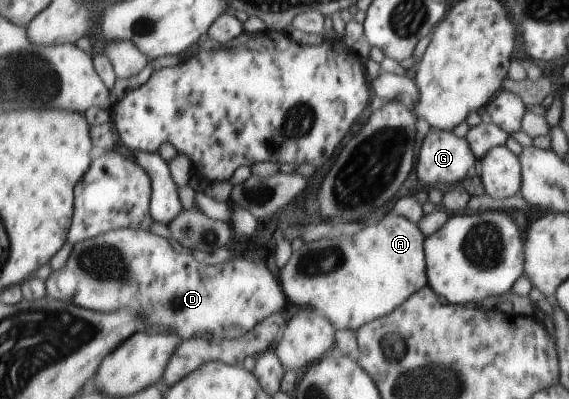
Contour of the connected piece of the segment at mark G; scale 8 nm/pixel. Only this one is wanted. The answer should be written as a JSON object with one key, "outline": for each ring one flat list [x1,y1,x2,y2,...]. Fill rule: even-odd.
{"outline":[[446,130,428,131,420,145,414,171,416,180,423,189,434,185,439,188,449,188,452,187,452,183,462,181,472,165,474,165,474,155,466,139,458,139,452,132]]}

